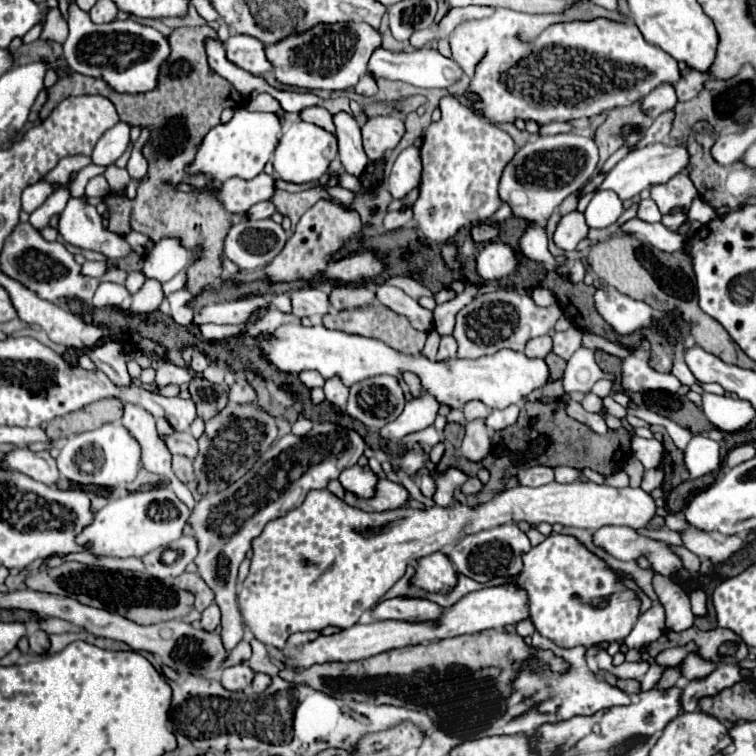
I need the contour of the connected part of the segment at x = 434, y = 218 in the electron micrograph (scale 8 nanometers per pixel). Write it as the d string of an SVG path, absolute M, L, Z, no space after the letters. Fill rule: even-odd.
M444 96L440 100L440 110L442 118L432 122L422 136L420 156L424 172L420 196L412 206L418 232L430 242L448 242L460 228L492 218L504 204L498 194L502 172L518 150L504 130L480 120L480 116L456 98Z

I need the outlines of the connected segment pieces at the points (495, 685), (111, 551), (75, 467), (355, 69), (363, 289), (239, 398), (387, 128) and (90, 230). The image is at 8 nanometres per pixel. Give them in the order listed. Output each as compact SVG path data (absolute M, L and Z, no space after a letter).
M484 630L476 634L464 634L464 636L454 636L448 640L432 642L432 644L418 644L418 646L408 646L408 648L398 648L390 652L382 652L366 660L358 662L324 662L324 664L314 664L310 668L296 668L296 666L286 666L280 668L280 676L288 682L296 684L306 684L318 692L324 692L332 698L354 698L370 704L392 704L392 706L404 706L412 710L422 710L426 712L446 734L470 740L476 738L482 730L486 730L494 720L504 716L506 710L506 700L510 696L510 682L514 680L514 674L518 670L518 662L522 662L532 648L528 648L518 634L506 634L498 630Z
M156 486L148 492L132 492L124 498L118 498L98 510L96 520L92 526L84 528L80 534L80 544L92 542L92 554L96 556L114 556L114 558L128 558L136 556L142 558L148 552L168 546L170 542L182 536L182 530L188 522L190 510L184 502L168 486Z
M110 422L96 430L70 436L58 456L60 474L76 484L94 484L112 488L118 484L132 482L138 476L140 468L142 468L140 444L120 422Z
M364 22L316 24L314 28L292 34L276 44L264 44L272 72L280 84L306 90L348 90L354 88L360 76L368 70L370 56L382 48L382 34Z
M360 284L360 286L352 286L352 288L332 288L330 294L332 306L334 310L350 310L350 308L362 308L362 306L370 306L376 300L376 294L372 292L372 286L368 284Z
M238 376L234 386L230 388L230 400L236 404L244 404L244 402L254 402L256 400L256 392L254 388L248 384L248 380L244 376Z
M374 116L362 126L364 150L370 160L380 160L388 148L396 148L404 134L404 122L396 116Z
M82 198L68 200L68 206L60 214L58 232L68 244L100 252L108 260L120 260L132 252L130 244L120 234L110 232L96 208Z

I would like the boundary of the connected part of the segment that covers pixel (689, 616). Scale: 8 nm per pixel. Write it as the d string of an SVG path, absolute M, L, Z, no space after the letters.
M660 574L654 576L654 588L660 598L660 604L666 610L666 626L674 632L684 632L694 626L694 614L690 610L688 594L674 584L670 578Z

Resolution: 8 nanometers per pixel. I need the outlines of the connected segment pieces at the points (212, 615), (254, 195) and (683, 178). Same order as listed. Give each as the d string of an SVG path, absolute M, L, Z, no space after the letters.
M212 604L212 606L208 606L202 612L200 628L204 628L204 630L216 630L218 626L220 626L220 608L216 604Z
M258 174L252 180L230 178L220 186L220 200L226 210L246 214L256 202L268 200L274 192L274 178L268 174Z
M680 174L674 176L668 184L660 184L652 188L650 196L658 204L662 214L670 214L674 208L680 208L684 214L688 214L690 204L698 198L698 192L692 180L686 174Z

